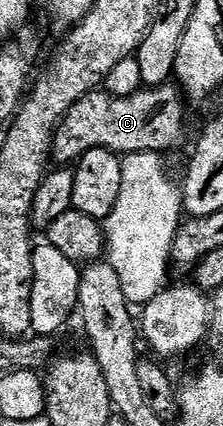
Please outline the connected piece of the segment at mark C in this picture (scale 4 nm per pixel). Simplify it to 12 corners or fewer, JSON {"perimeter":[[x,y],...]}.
{"perimeter":[[175,84],[87,93],[62,118],[51,160],[86,151],[167,154],[184,137]]}

